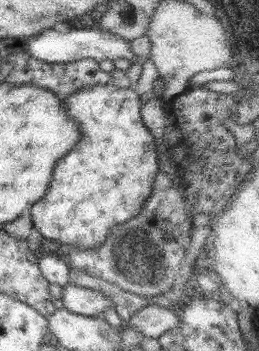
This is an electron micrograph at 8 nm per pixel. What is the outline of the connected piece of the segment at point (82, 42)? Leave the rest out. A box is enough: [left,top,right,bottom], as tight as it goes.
[24,26,146,64]

